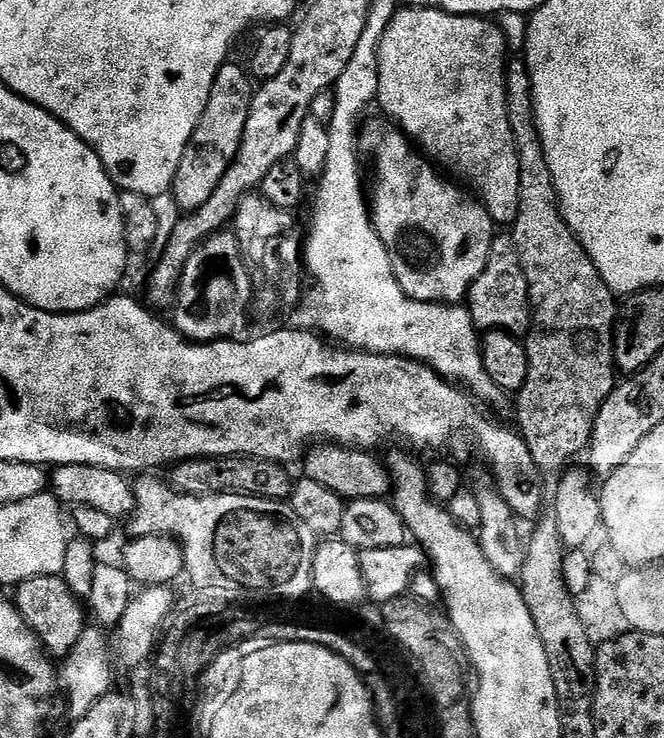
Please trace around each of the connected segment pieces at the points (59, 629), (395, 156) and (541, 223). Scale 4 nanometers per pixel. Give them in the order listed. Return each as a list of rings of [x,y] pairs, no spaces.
[[[62,575],[39,576],[15,585],[14,603],[24,621],[32,627],[32,632],[53,657],[67,656],[68,651],[78,642],[78,638],[82,638],[86,627],[84,621],[86,608],[82,600],[72,592]]]
[[[376,114],[373,120],[363,121],[358,144],[372,155],[376,163],[376,185],[370,188],[370,215],[378,238],[382,238],[388,248],[392,269],[402,290],[412,300],[427,304],[460,304],[472,289],[478,274],[486,270],[494,235],[492,216],[471,191],[463,192],[459,183],[451,184],[447,175],[439,176],[437,165],[417,151],[413,141],[383,115]]]
[[[517,58],[517,60],[509,59],[506,64],[504,81],[506,82],[506,94],[508,95],[510,126],[514,130],[516,149],[518,150],[518,158],[520,159],[520,205],[518,206],[518,218],[515,224],[511,225],[510,235],[513,242],[516,243],[516,249],[520,255],[522,270],[526,274],[526,282],[528,283],[528,299],[532,302],[532,326],[526,336],[528,373],[526,374],[526,382],[520,387],[519,393],[515,397],[515,400],[517,399],[516,420],[520,423],[520,425],[518,425],[518,431],[520,435],[524,437],[525,448],[530,450],[530,458],[532,459],[533,465],[535,465],[539,471],[541,468],[546,475],[554,475],[553,477],[555,477],[557,474],[563,473],[565,469],[575,461],[572,459],[574,459],[580,451],[581,455],[581,453],[591,445],[594,422],[598,418],[600,408],[606,402],[608,395],[615,390],[618,383],[618,369],[616,366],[616,359],[614,358],[614,330],[616,329],[616,317],[618,315],[618,300],[613,292],[606,286],[604,279],[598,274],[594,262],[588,257],[586,250],[580,245],[579,238],[572,233],[570,226],[564,220],[564,215],[560,212],[560,200],[556,196],[554,178],[550,174],[550,166],[546,162],[546,154],[544,153],[542,142],[540,141],[540,132],[536,129],[536,118],[532,111],[532,79],[528,73],[527,63],[520,58]]]

